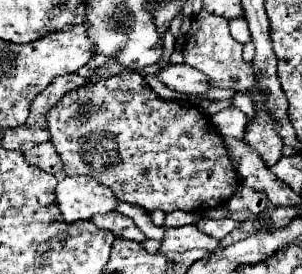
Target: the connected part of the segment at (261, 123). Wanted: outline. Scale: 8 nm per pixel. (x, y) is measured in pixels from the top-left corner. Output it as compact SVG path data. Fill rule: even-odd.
M255 85L251 89L251 93L253 93L255 115L247 123L247 131L245 131L243 139L251 149L255 149L259 153L259 157L263 159L263 163L267 167L273 167L281 159L281 149L283 149L285 143L277 135L277 131L275 131L277 121L265 105L267 93L263 89L259 89L259 85Z

